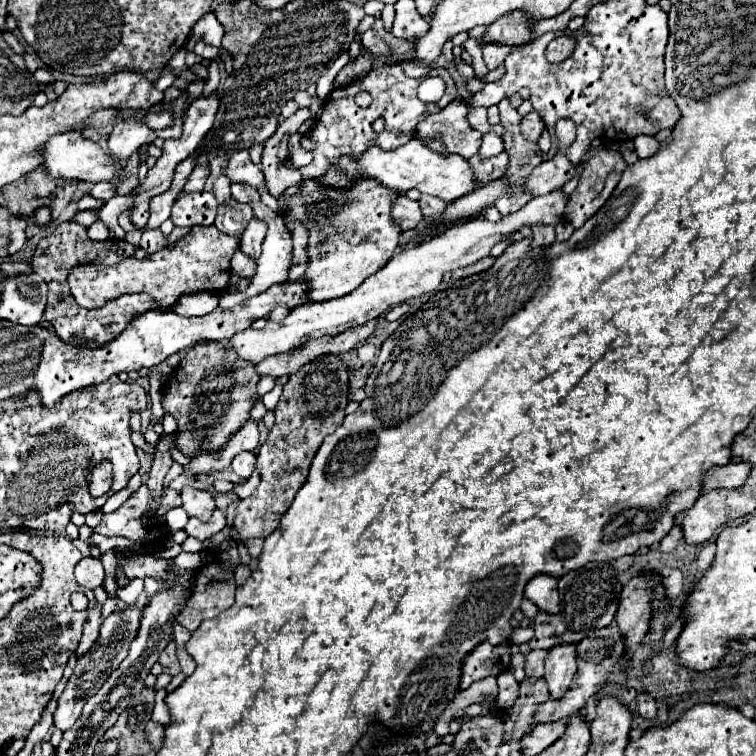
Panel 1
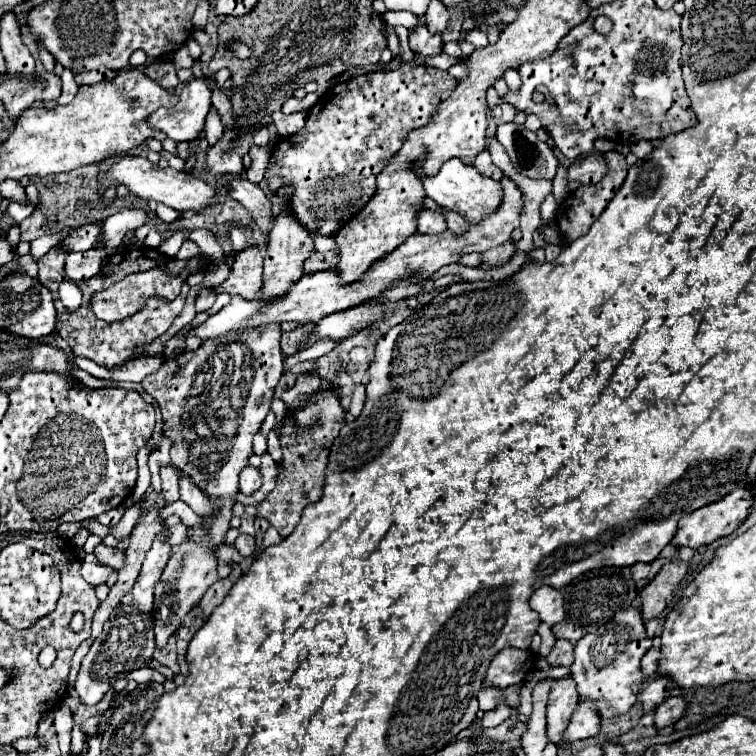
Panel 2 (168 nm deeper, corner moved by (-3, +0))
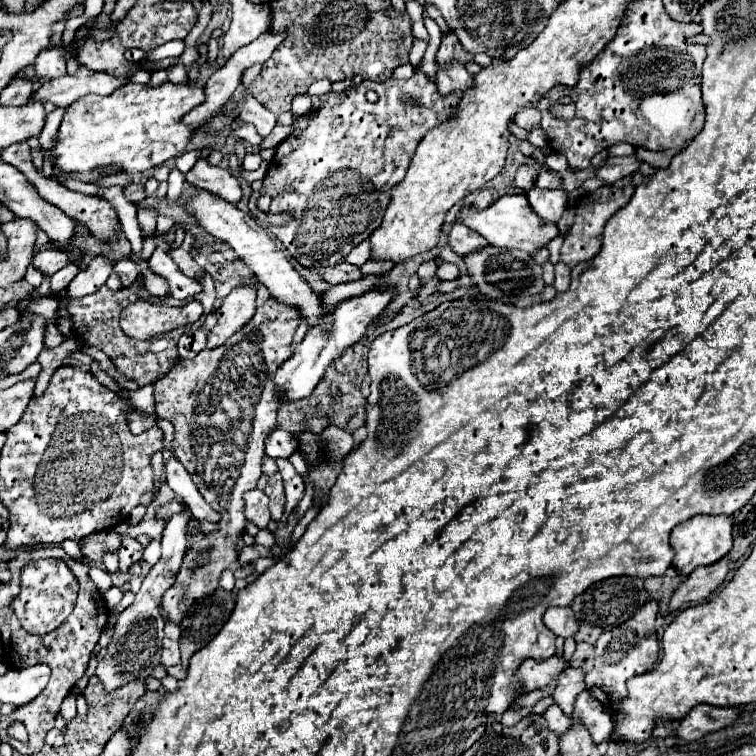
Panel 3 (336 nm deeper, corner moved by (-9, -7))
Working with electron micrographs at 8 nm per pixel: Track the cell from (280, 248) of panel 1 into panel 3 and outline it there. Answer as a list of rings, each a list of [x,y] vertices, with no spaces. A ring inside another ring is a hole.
[[[198,159],[196,165],[186,173],[186,181],[198,189],[214,191],[214,195],[226,199],[228,203],[238,203],[242,199],[242,189],[236,177],[224,167],[214,167],[206,159]]]

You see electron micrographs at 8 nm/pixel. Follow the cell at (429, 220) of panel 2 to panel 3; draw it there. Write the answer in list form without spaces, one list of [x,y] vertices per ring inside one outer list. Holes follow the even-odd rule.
[[[456,223],[454,229],[450,231],[450,247],[458,253],[458,255],[470,255],[474,251],[480,251],[482,247],[488,247],[490,243],[486,243],[486,239],[482,239],[482,235],[478,235],[476,231],[472,231],[470,227]]]

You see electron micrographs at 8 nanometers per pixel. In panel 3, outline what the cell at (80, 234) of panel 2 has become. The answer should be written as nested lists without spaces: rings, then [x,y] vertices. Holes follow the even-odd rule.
[[[44,249],[44,251],[38,251],[34,255],[34,269],[42,271],[42,275],[48,275],[52,277],[56,271],[60,271],[62,267],[66,267],[70,259],[66,259],[66,253],[60,251],[60,249]]]

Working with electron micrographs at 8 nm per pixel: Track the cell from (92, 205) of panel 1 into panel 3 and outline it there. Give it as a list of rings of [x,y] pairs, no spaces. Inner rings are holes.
[[[132,183],[132,185],[124,187],[124,195],[126,195],[126,199],[132,201],[132,203],[140,203],[140,201],[146,199],[144,185],[140,185],[140,183]]]

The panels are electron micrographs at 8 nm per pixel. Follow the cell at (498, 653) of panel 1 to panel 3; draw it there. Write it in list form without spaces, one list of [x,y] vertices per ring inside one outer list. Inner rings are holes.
[[[550,657],[546,661],[534,661],[534,659],[526,659],[516,677],[514,683],[522,685],[524,691],[534,691],[534,689],[542,689],[546,687],[550,681],[554,681],[562,669],[568,669],[570,663],[564,657]]]

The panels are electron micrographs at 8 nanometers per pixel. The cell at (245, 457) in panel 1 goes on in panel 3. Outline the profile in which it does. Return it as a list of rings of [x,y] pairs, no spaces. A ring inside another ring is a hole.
[[[252,489],[244,495],[244,513],[250,523],[254,523],[258,529],[266,529],[270,523],[270,511],[268,511],[268,499],[264,491]]]

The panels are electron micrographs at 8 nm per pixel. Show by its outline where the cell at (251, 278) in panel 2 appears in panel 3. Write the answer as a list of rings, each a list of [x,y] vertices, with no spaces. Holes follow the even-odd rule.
[[[240,285],[232,289],[232,293],[224,299],[222,307],[216,311],[218,323],[208,333],[206,347],[212,349],[226,343],[230,335],[234,335],[254,317],[254,311],[256,311],[256,287]]]

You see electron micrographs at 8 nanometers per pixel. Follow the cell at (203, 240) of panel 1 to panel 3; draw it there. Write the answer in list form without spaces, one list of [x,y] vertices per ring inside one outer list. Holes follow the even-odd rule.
[[[138,299],[122,311],[120,327],[128,337],[146,341],[152,337],[160,337],[166,331],[190,325],[200,317],[202,305],[198,301],[192,301],[184,307],[166,307]]]

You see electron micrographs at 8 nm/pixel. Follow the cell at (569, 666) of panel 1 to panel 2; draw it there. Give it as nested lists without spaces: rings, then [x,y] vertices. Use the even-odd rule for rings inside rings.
[[[572,676],[566,678],[556,678],[552,680],[550,688],[550,698],[548,698],[548,736],[550,742],[560,742],[562,732],[572,716],[572,712],[578,706],[578,692],[576,692],[576,682]]]

